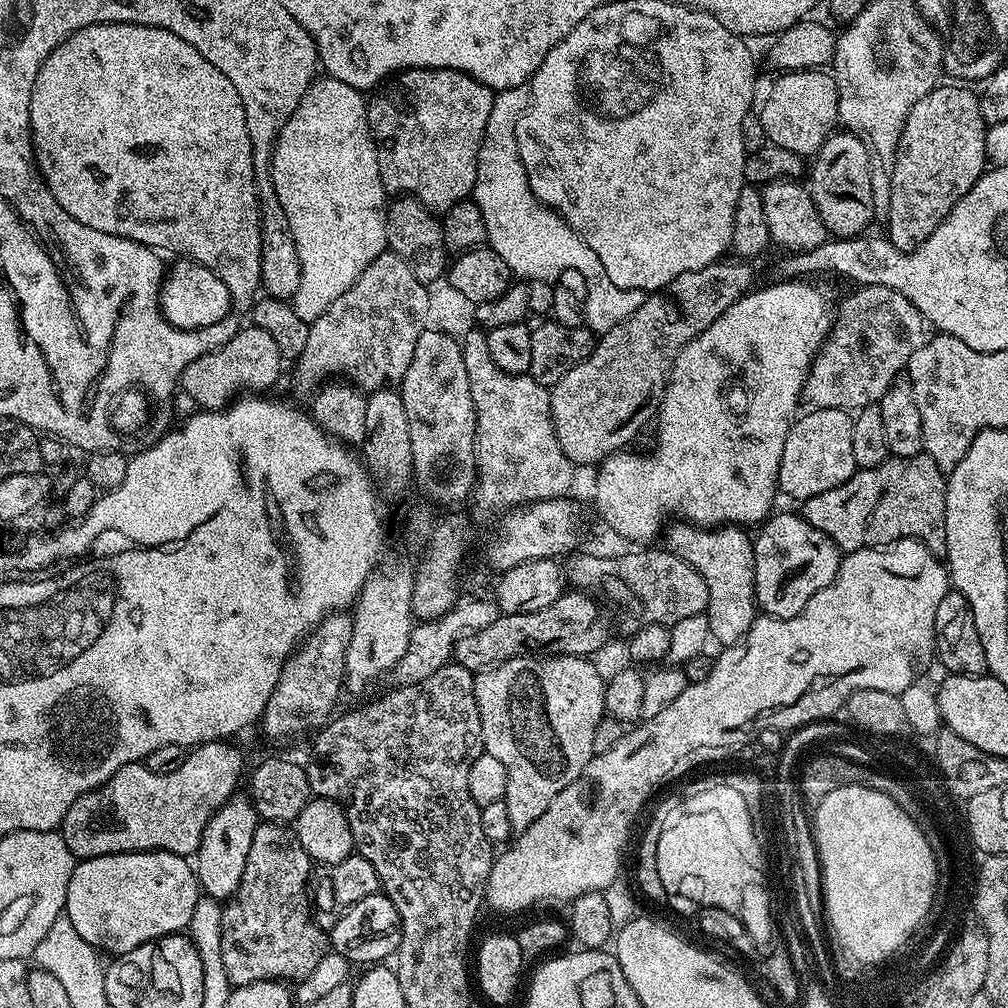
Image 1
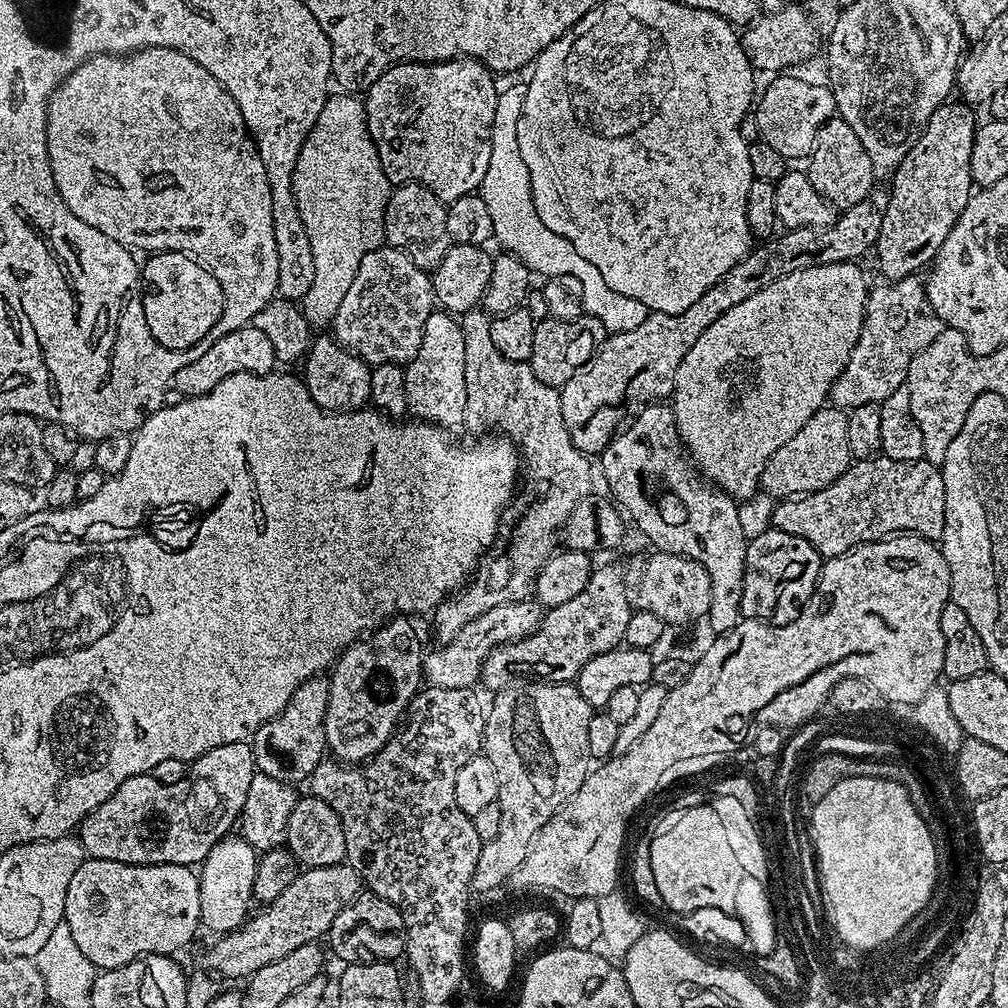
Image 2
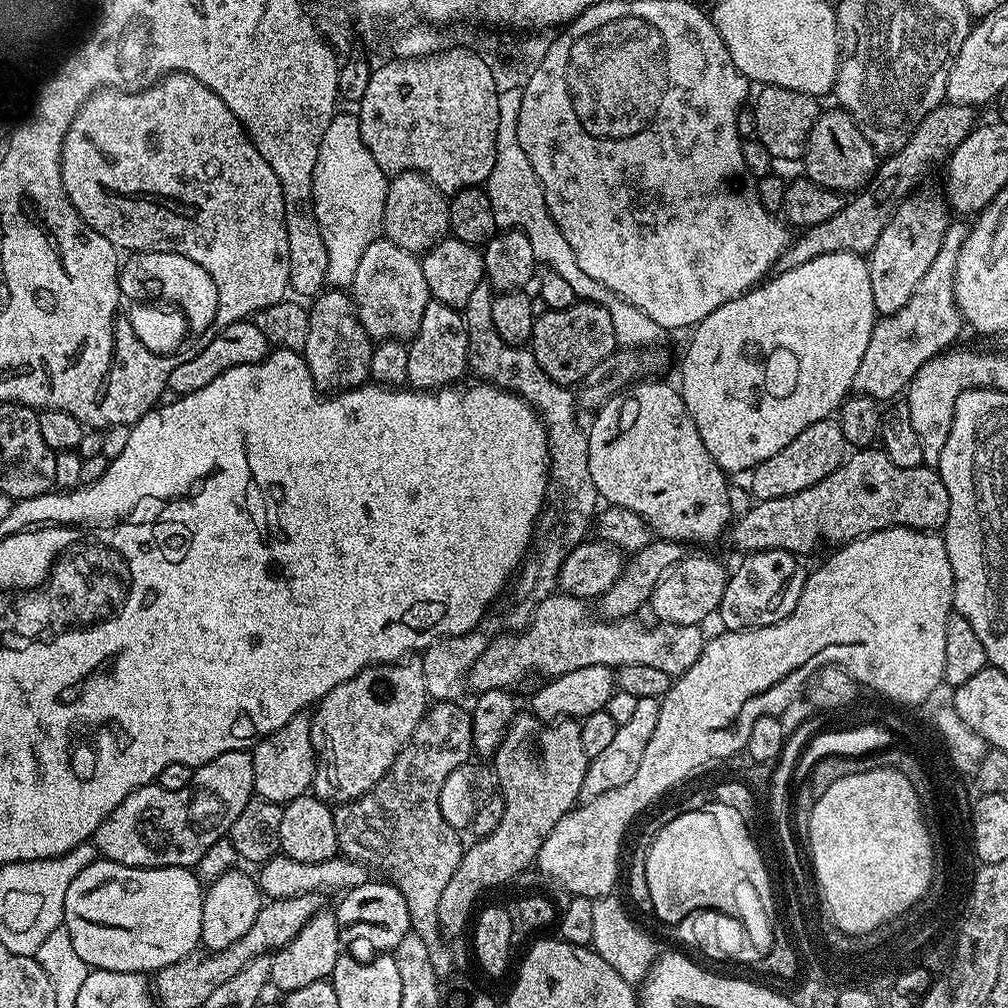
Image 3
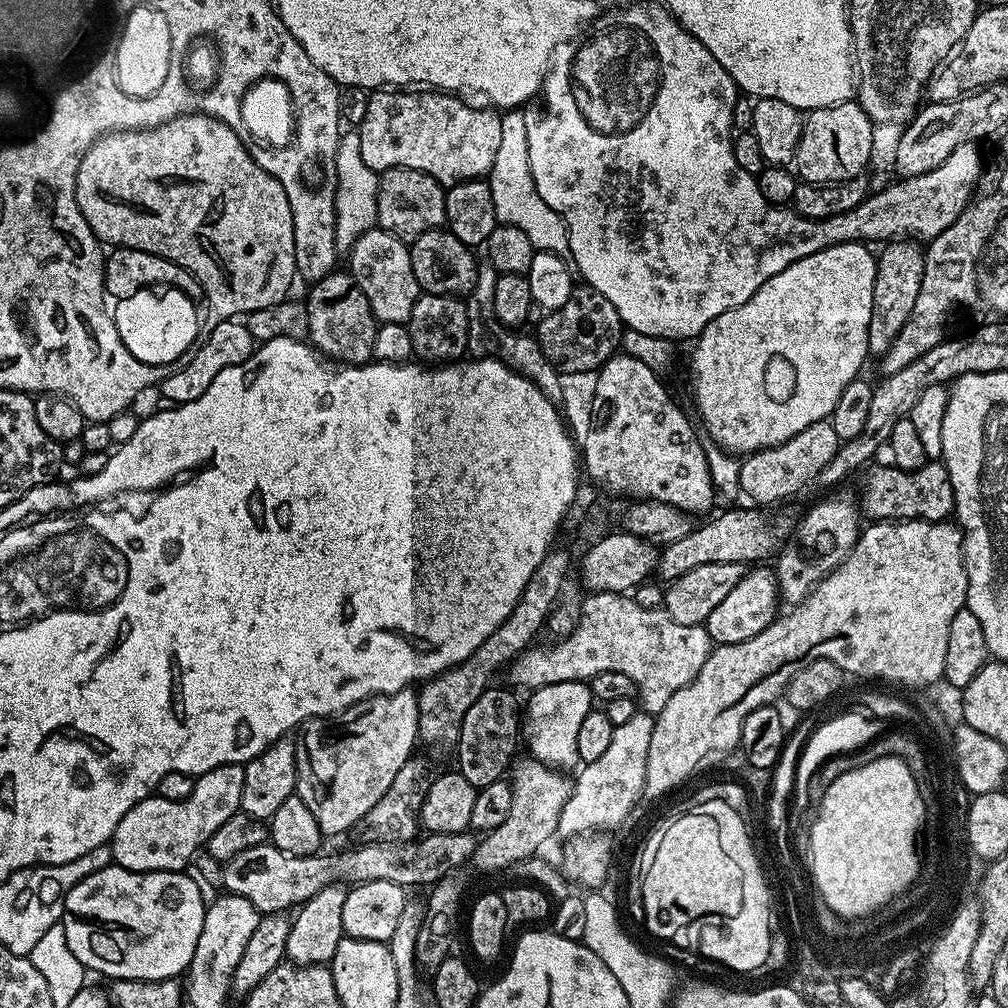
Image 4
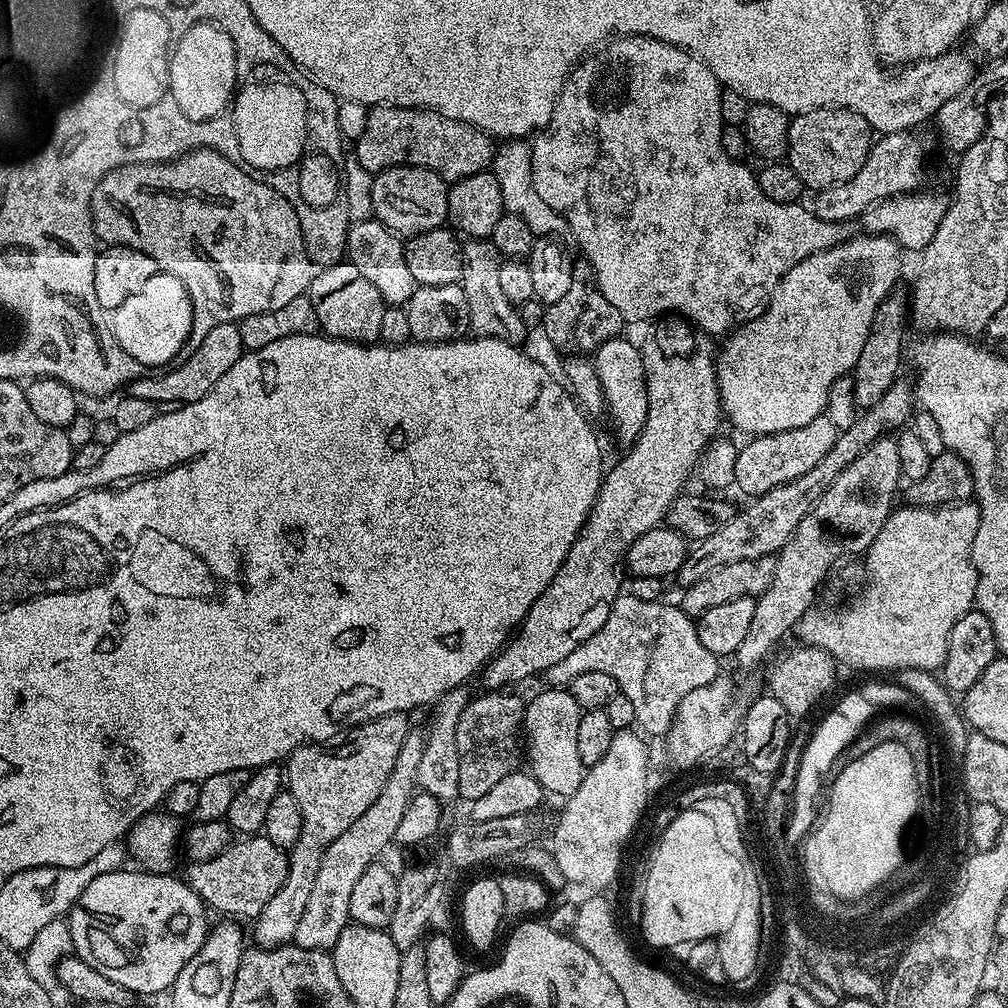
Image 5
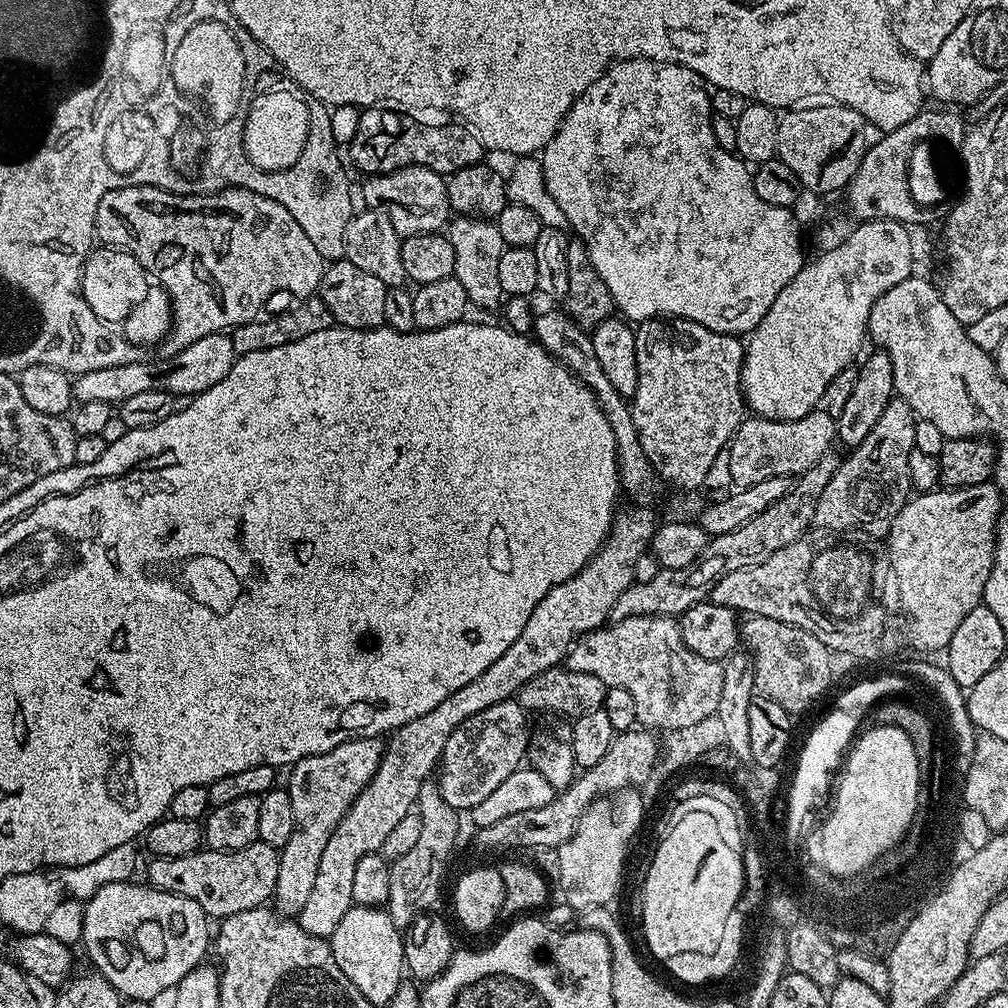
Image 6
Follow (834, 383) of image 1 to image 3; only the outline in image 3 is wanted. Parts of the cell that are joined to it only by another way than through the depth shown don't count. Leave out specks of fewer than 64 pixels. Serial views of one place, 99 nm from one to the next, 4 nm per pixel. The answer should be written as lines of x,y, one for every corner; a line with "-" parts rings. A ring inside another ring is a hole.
949,223
946,238
930,262
930,270
922,274
922,282
914,290
910,302
902,306
892,316
880,316
874,330
870,334
870,346
866,346
866,354
862,354
862,366
858,366
858,374
854,374
853,389
859,395
868,396
877,402
891,401
905,391
908,383
918,374
918,370
930,358
939,356
941,352
949,351
957,343
962,329
960,308
956,304
954,282
958,254
964,239
970,231
969,225

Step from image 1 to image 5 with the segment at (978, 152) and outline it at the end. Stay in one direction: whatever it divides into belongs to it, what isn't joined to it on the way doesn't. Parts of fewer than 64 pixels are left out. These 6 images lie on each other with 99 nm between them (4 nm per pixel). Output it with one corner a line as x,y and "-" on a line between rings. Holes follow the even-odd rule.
900,290
889,292
888,297
876,307
876,317
870,326
870,334
866,334
866,346
862,346
862,354
858,354
858,362
850,373
854,382
854,402
857,409
863,410
874,406
874,402
878,402
878,398
882,398
882,394
886,394
886,390
890,390
890,386
896,380
901,379
900,363
904,360
904,320
906,324
906,313
909,311
909,308
909,297
905,293
903,296

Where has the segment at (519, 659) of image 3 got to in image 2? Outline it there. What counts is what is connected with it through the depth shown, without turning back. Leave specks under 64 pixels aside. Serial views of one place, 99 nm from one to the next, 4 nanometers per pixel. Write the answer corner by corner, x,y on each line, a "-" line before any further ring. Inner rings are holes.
534,598
485,607
484,611
466,624
449,644
441,645
423,657
422,674
425,681
431,687
442,689
472,688
492,653
507,643
531,636
540,627
543,613
543,605

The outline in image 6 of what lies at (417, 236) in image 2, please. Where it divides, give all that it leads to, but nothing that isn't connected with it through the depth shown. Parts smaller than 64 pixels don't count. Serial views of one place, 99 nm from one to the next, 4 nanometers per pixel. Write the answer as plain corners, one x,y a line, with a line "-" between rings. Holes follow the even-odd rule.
411,164
393,172
372,174
363,181
364,197
373,212
386,214
400,237
440,232
449,223
448,185
440,173

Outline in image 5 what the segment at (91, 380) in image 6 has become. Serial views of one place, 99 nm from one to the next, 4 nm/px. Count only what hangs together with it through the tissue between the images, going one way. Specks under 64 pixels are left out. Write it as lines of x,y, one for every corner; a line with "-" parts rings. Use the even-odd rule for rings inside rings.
239,323
216,324
214,330
205,334
195,347
196,349
177,368
169,367
164,372
169,371
165,376
140,374
136,380
127,385
127,395
146,398
158,406
193,404
201,400
216,385
218,378
222,378
222,374
226,374
226,370
230,370
230,366
234,366
234,362
238,362
238,358
246,351

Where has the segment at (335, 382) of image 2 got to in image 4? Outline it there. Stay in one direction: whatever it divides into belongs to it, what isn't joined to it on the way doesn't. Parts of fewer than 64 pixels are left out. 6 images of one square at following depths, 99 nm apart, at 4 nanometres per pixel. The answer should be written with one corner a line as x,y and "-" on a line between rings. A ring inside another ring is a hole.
337,270
331,272
326,278
315,281
306,297
308,306
308,317
310,326
308,327
307,339
313,348
325,358
331,358
341,364
367,364
373,359
374,334
378,327
378,321
370,308
370,302
366,294
358,286
358,282
352,276
351,271

